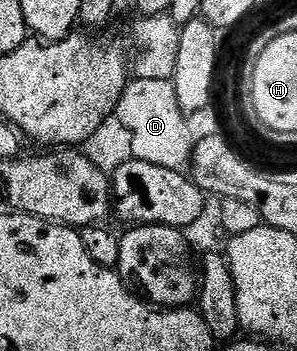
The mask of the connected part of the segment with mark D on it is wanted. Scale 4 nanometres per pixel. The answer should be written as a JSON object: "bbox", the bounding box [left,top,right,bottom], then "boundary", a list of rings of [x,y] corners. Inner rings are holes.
{"bbox":[115,79,196,170],"boundary":[[[146,79],[129,81],[128,86],[123,90],[122,100],[119,101],[115,115],[132,134],[132,150],[130,152],[133,157],[146,160],[147,163],[158,164],[159,167],[167,167],[170,170],[183,169],[191,161],[196,136],[193,136],[188,124],[189,119],[178,104],[171,81]]]}

